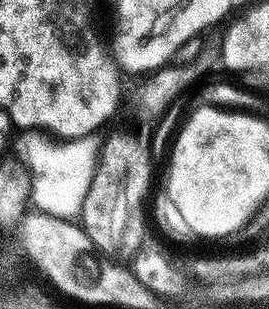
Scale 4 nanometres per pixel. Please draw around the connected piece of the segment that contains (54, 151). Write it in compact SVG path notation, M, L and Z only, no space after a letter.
M40 133L35 136L34 149L28 150L24 156L31 173L31 204L35 204L39 212L73 220L81 214L84 199L93 181L101 142L92 135L69 139L53 139Z

